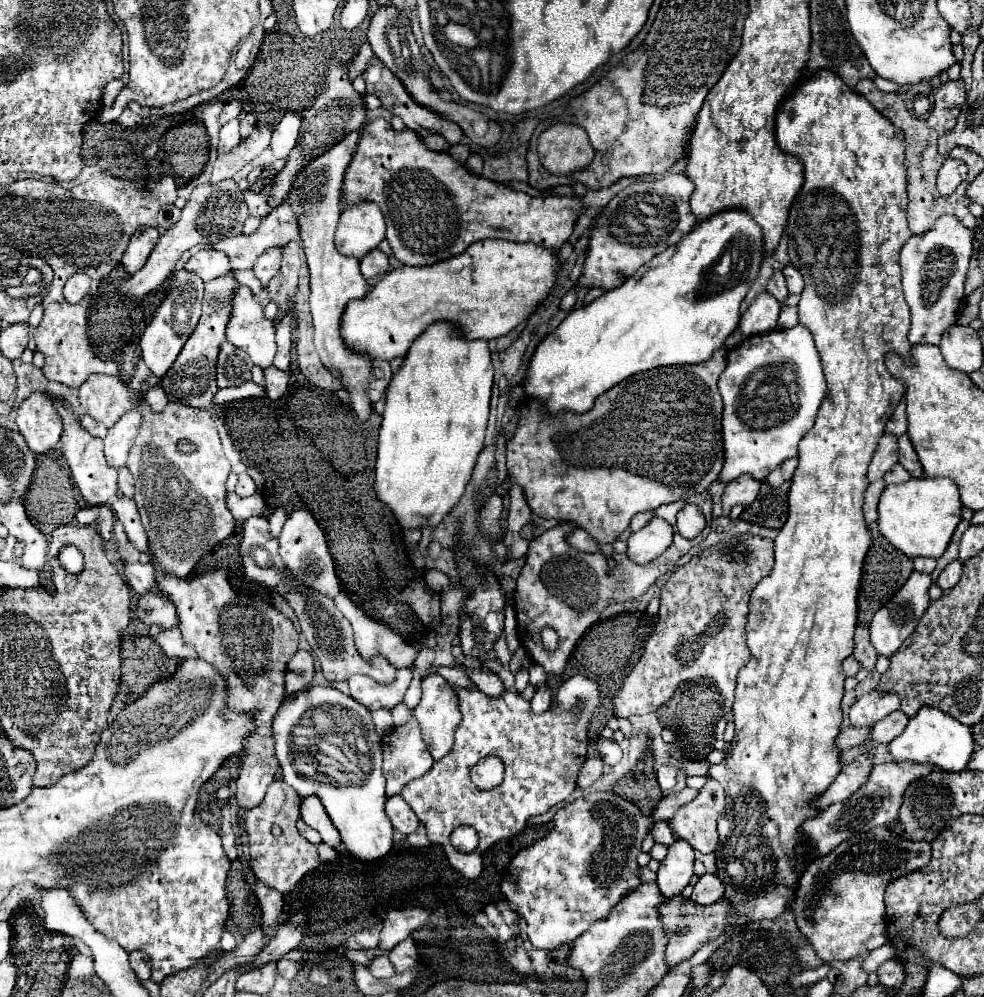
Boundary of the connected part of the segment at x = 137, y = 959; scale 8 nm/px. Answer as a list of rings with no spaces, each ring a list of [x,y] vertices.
[[[142,951],[130,953],[130,965],[140,981],[150,979],[150,959],[146,959],[146,955],[142,955]]]

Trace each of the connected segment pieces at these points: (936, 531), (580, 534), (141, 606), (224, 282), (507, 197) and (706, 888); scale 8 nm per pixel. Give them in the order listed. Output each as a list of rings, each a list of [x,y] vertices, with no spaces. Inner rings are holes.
[[[908,479],[906,483],[886,485],[878,503],[878,529],[882,537],[900,549],[910,559],[934,557],[938,559],[950,543],[950,537],[960,523],[962,501],[958,487],[950,479]]]
[[[574,529],[572,535],[568,537],[568,543],[580,551],[588,551],[588,553],[598,553],[600,547],[594,539],[590,539],[590,535],[584,529]]]
[[[146,593],[138,601],[136,615],[146,623],[146,625],[160,625],[162,629],[170,629],[176,623],[176,611],[172,603],[162,601],[160,597]]]
[[[218,277],[216,281],[206,283],[206,293],[204,293],[204,301],[202,301],[202,317],[194,329],[194,333],[190,335],[190,339],[186,341],[186,347],[182,347],[178,359],[174,361],[174,367],[170,367],[170,371],[160,379],[160,387],[164,389],[164,393],[168,395],[168,399],[172,403],[182,403],[188,407],[196,407],[196,409],[204,409],[212,403],[214,395],[216,395],[216,357],[218,357],[218,349],[220,343],[226,339],[224,331],[226,331],[226,323],[230,319],[230,297],[238,283],[236,279],[224,279]]]
[[[378,117],[378,119],[372,119],[368,121],[362,131],[360,131],[360,141],[358,141],[358,147],[356,147],[356,153],[348,165],[348,171],[344,175],[344,205],[352,205],[352,203],[358,203],[362,199],[370,199],[374,203],[380,205],[384,217],[386,217],[386,239],[392,247],[392,255],[402,263],[402,265],[434,265],[434,263],[440,263],[440,261],[446,261],[454,255],[460,255],[462,251],[466,251],[472,243],[476,241],[482,241],[482,239],[508,239],[508,241],[516,241],[516,243],[534,243],[534,245],[540,245],[540,247],[546,247],[548,251],[560,251],[562,245],[570,239],[572,235],[572,225],[576,223],[580,211],[582,211],[582,203],[578,197],[532,197],[528,193],[522,193],[522,191],[516,191],[512,187],[508,187],[506,183],[496,183],[496,181],[490,181],[490,179],[484,179],[484,177],[478,177],[470,171],[464,169],[464,165],[458,165],[448,153],[444,151],[430,151],[422,145],[422,141],[414,135],[414,133],[398,133],[396,129],[392,129],[390,121],[386,121],[384,117]]]
[[[704,873],[700,881],[694,885],[692,899],[700,905],[706,905],[722,899],[722,895],[724,895],[724,883],[720,881],[720,877],[714,873]]]

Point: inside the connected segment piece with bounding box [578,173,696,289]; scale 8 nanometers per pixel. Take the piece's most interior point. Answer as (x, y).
(642, 220)

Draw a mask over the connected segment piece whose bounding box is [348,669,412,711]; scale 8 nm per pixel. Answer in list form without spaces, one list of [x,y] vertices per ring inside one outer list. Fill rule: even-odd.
[[[398,669],[398,677],[392,685],[380,685],[366,675],[350,675],[348,687],[350,687],[350,695],[358,703],[362,703],[370,711],[374,711],[380,707],[392,709],[394,705],[398,705],[404,699],[404,693],[406,693],[410,681],[412,681],[412,671]]]

